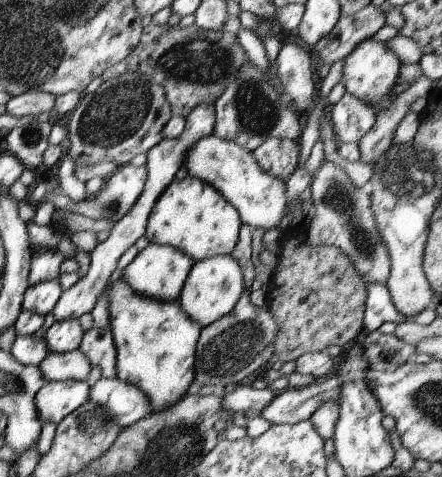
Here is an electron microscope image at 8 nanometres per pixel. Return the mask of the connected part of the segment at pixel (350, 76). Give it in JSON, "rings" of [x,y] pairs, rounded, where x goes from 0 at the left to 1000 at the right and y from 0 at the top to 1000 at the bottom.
{"rings":[[[839,80],[812,88],[790,117],[776,130],[776,155],[771,155],[771,176],[781,184],[785,197],[799,197],[812,214],[821,214],[826,222],[844,226],[848,235],[871,231],[885,218],[885,184],[898,176],[898,159],[903,159],[903,126],[894,122],[894,113],[885,105],[871,101],[871,92],[848,88]]]}

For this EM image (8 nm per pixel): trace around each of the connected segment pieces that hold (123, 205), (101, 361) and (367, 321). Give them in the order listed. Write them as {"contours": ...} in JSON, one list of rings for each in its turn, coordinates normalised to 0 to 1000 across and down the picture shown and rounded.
{"contours":[[[[292,344],[269,348],[251,369],[238,373],[233,394],[210,419],[174,423],[174,428],[161,423],[156,444],[183,449],[215,465],[251,461],[265,470],[319,411],[328,394],[328,377],[333,377],[328,348],[314,348],[314,352]]],[[[247,683],[238,688],[206,688],[188,700],[179,738],[197,751],[206,771],[229,771],[229,792],[265,792],[260,759],[265,738],[256,725],[256,704]]],[[[821,587],[821,600],[826,600],[826,621],[830,621],[826,654],[821,654],[821,700],[857,692],[857,683],[871,675],[907,679],[921,671],[912,658],[903,658],[889,646],[885,621],[871,595],[835,595]]]]}

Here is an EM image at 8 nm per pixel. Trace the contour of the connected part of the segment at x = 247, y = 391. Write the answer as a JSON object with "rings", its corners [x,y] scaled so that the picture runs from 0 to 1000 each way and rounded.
{"rings":[[[536,809],[523,822],[514,822],[500,839],[500,855],[536,868],[536,864],[554,864],[554,860],[577,860],[577,864],[595,864],[595,855],[622,834],[627,822],[618,822],[613,813],[595,813],[595,818],[577,818],[568,809]]]}

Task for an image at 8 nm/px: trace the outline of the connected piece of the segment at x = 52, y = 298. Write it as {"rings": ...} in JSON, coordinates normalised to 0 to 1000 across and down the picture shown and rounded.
{"rings":[[[129,587],[88,591],[79,600],[66,600],[52,612],[48,650],[66,650],[66,654],[84,654],[93,662],[106,662],[124,646],[133,621],[138,621],[138,600]]]}

